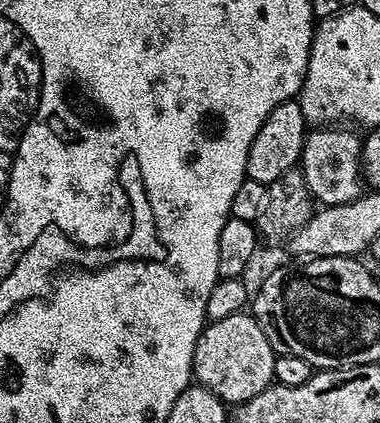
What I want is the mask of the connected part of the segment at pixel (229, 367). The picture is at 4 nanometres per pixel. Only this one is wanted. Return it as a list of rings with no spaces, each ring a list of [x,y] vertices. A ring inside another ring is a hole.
[[[245,311],[208,322],[195,343],[193,377],[196,384],[211,391],[229,407],[244,405],[274,384],[274,367],[275,354],[267,335],[263,335],[259,323]]]

